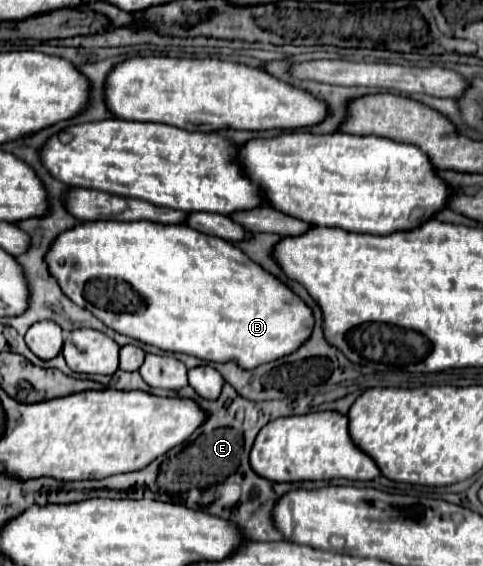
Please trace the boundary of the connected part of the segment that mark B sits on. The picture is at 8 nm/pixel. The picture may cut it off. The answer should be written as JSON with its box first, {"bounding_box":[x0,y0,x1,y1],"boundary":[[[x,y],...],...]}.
{"bounding_box":[46,221,314,369],"boundary":[[[86,221],[76,225],[74,229],[64,231],[50,247],[48,255],[46,255],[46,263],[52,271],[52,275],[56,275],[56,281],[60,283],[62,291],[80,307],[92,311],[104,325],[108,325],[110,329],[124,333],[136,341],[154,345],[162,351],[172,351],[172,353],[186,353],[186,355],[194,355],[202,361],[210,361],[210,363],[228,363],[234,361],[238,363],[238,367],[242,369],[254,369],[258,365],[270,363],[274,359],[280,359],[284,355],[292,355],[296,349],[300,349],[308,337],[312,335],[314,329],[314,315],[312,309],[290,289],[286,287],[278,277],[274,277],[272,273],[268,273],[266,269],[262,269],[258,263],[254,263],[240,247],[222,241],[220,237],[210,237],[206,233],[200,233],[188,225],[184,227],[160,227],[160,223],[116,223],[116,221]]]}

